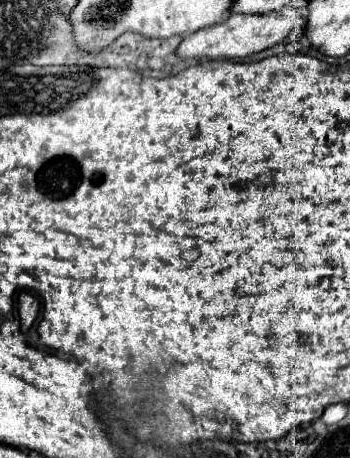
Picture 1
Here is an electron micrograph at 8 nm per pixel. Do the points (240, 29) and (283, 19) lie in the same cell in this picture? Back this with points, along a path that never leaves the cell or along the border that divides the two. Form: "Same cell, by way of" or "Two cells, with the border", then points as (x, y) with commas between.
Same cell, by way of (261, 22)

